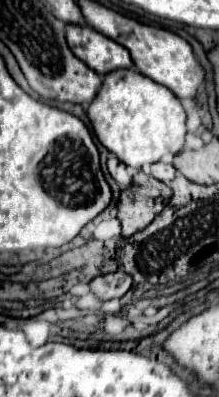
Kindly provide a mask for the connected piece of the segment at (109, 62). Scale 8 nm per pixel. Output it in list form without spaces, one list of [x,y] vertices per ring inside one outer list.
[[[67,24],[67,44],[71,46],[71,52],[97,74],[105,76],[111,70],[133,66],[131,56],[123,46],[99,34],[95,28],[89,28],[87,24],[83,26]]]

